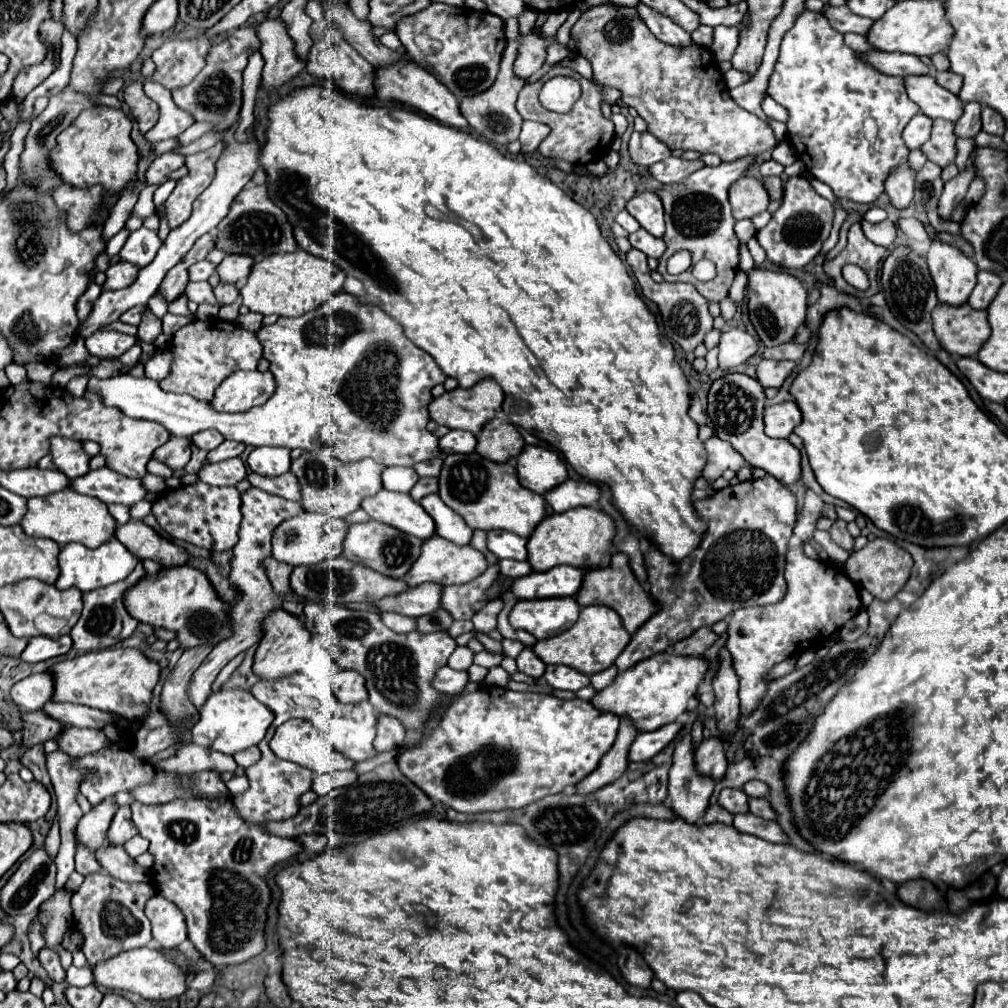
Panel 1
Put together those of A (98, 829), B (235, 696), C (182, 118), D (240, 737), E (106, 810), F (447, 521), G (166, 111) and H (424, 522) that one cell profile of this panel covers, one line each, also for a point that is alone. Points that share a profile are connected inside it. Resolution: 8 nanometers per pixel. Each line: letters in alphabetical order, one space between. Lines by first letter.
A E
B D
C G
F
H

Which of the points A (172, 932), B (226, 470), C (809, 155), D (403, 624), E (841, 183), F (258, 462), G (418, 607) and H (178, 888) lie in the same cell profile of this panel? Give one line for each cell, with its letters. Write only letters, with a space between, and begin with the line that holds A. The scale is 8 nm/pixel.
A
B
C E
D
F
G
H

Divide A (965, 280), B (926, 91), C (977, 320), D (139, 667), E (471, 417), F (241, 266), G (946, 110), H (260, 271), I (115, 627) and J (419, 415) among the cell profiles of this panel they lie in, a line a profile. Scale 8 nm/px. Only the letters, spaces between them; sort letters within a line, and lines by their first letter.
A
B G
C
D
E
F
H
I
J

